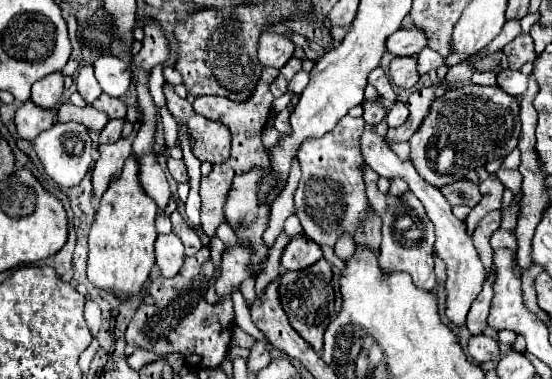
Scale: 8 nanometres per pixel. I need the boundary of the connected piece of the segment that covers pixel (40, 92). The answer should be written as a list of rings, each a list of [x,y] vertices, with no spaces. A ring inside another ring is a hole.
[[[55,72],[33,84],[31,102],[35,102],[35,106],[39,106],[39,108],[53,110],[61,102],[63,92],[65,92],[63,90],[63,74]]]

